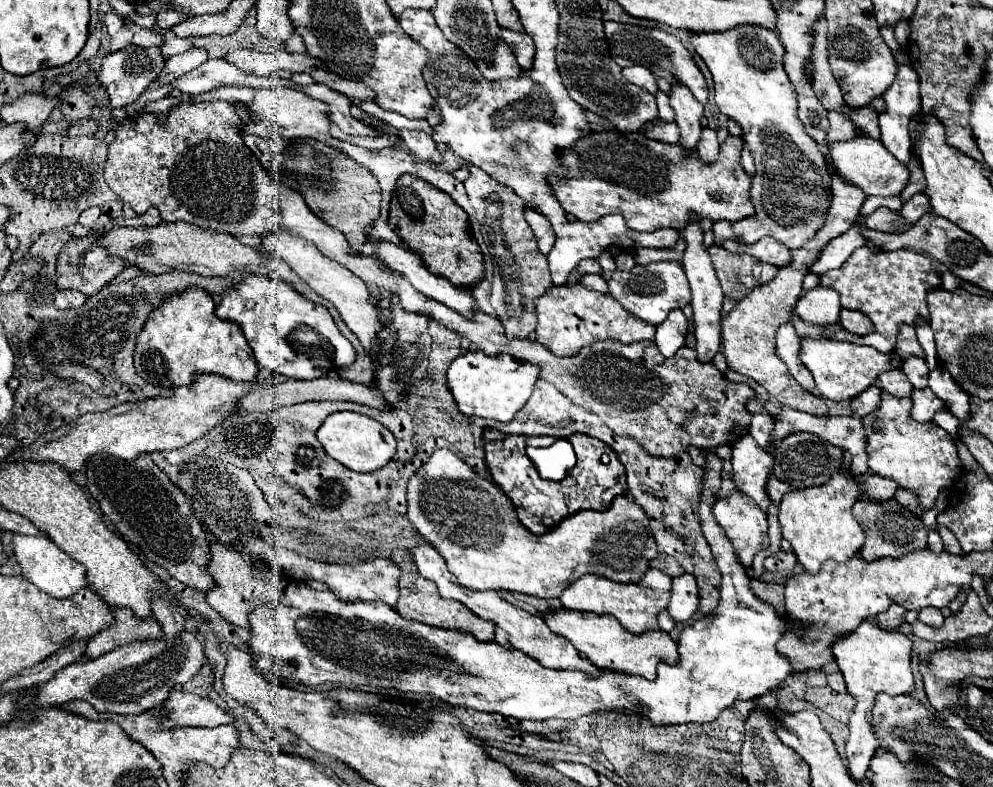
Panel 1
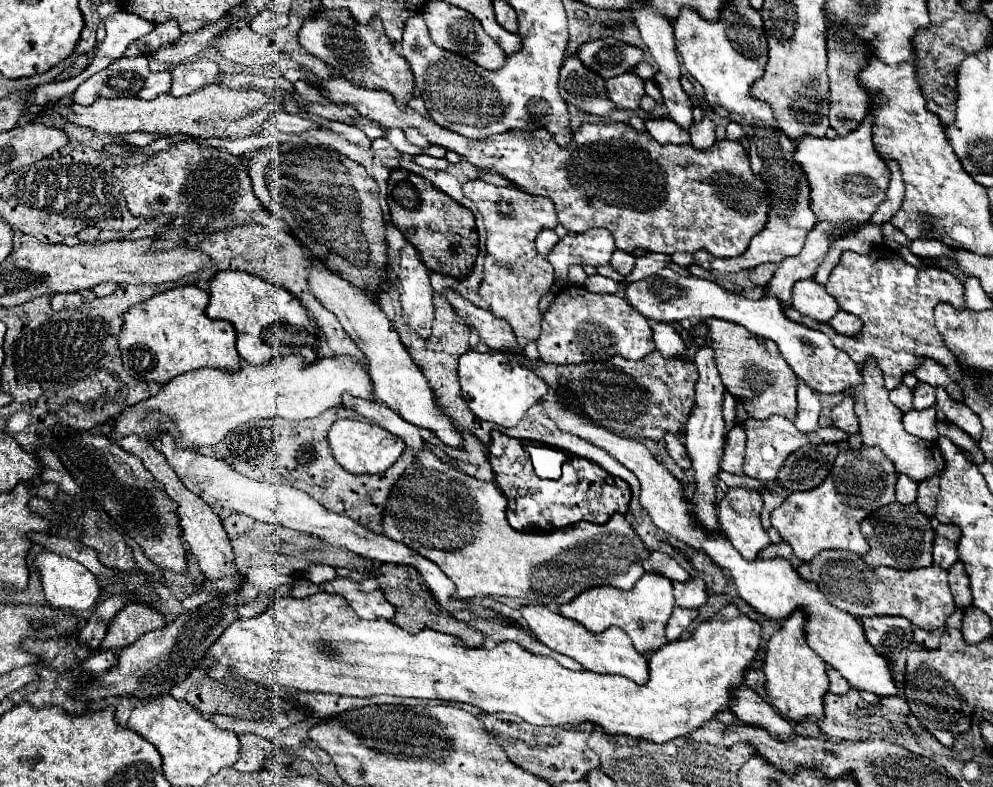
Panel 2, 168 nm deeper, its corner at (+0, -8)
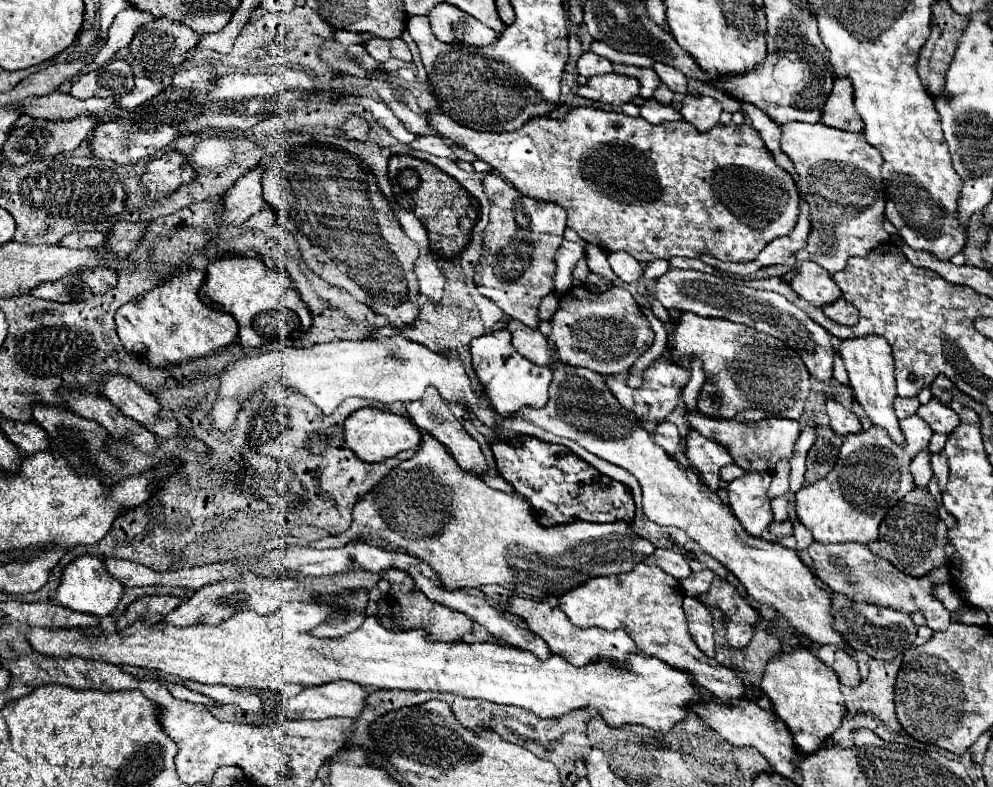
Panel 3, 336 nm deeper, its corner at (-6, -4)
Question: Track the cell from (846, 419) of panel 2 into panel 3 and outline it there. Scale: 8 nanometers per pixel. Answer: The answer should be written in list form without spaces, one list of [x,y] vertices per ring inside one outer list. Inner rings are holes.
[[[828,400],[828,416],[830,416],[830,428],[838,434],[838,436],[848,436],[852,432],[860,432],[862,424],[856,418],[856,414],[852,410],[846,410],[840,402],[836,400]]]

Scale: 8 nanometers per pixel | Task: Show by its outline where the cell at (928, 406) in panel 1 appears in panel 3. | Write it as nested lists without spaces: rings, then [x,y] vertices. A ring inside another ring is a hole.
[[[916,414],[902,420],[902,432],[904,432],[906,444],[894,444],[890,440],[890,436],[886,434],[886,430],[882,430],[878,426],[872,426],[870,430],[862,430],[858,434],[846,436],[844,444],[840,448],[836,466],[824,478],[798,490],[798,494],[796,494],[798,520],[812,532],[816,542],[828,544],[828,542],[856,540],[862,544],[870,544],[878,538],[878,526],[880,526],[882,518],[886,516],[886,512],[892,508],[892,504],[896,504],[900,498],[904,498],[904,494],[914,490],[914,480],[910,474],[910,462],[918,452],[928,448],[928,442],[932,436],[932,430]]]

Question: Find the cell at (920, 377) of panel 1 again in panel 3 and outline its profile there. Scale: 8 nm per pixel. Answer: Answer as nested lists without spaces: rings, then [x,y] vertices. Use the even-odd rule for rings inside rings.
[[[932,398],[928,404],[920,406],[916,414],[918,414],[918,416],[932,428],[932,432],[936,432],[936,434],[950,434],[950,432],[958,426],[958,422],[960,422],[958,414],[954,414],[954,410],[952,410],[950,406],[942,406],[936,398]]]

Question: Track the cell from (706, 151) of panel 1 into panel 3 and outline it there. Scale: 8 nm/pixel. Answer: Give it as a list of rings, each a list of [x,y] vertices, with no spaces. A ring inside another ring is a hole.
[[[686,94],[682,102],[682,118],[696,126],[700,132],[708,132],[720,120],[722,106],[710,96],[690,96]]]

